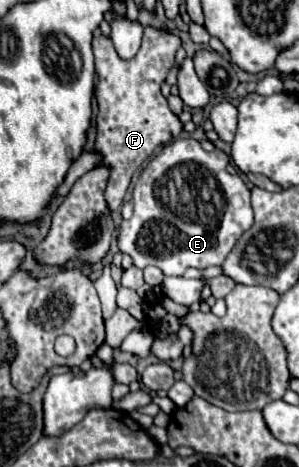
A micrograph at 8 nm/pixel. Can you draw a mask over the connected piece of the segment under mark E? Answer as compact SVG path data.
M179 139L167 145L141 173L133 189L133 207L135 213L129 221L121 223L119 249L121 253L131 255L133 263L139 269L147 265L159 267L167 277L179 277L185 269L205 269L211 265L223 265L227 255L233 251L237 239L251 229L253 211L249 203L249 187L239 175L227 173L229 157L215 149L207 153L195 139Z

